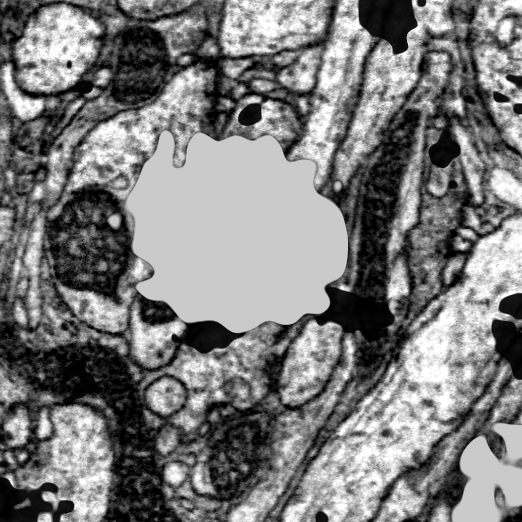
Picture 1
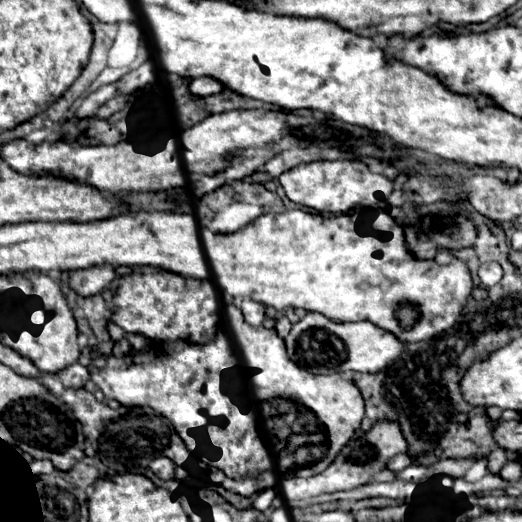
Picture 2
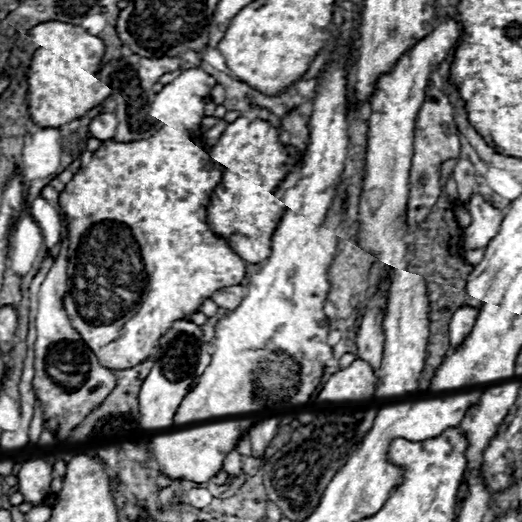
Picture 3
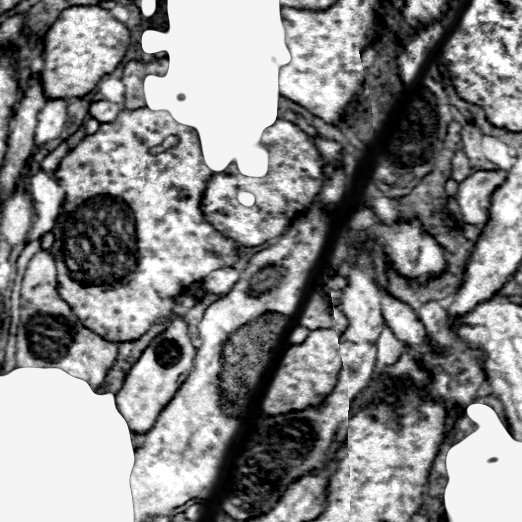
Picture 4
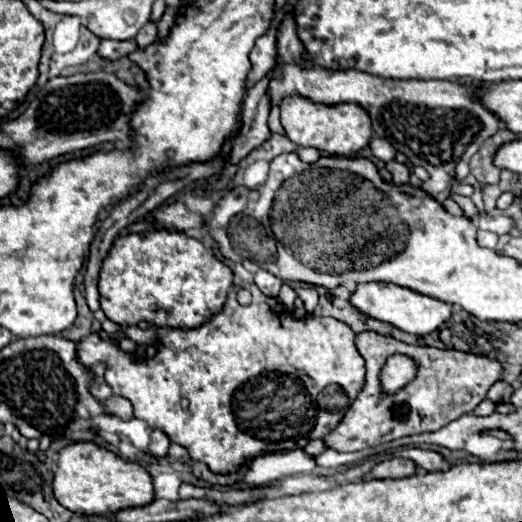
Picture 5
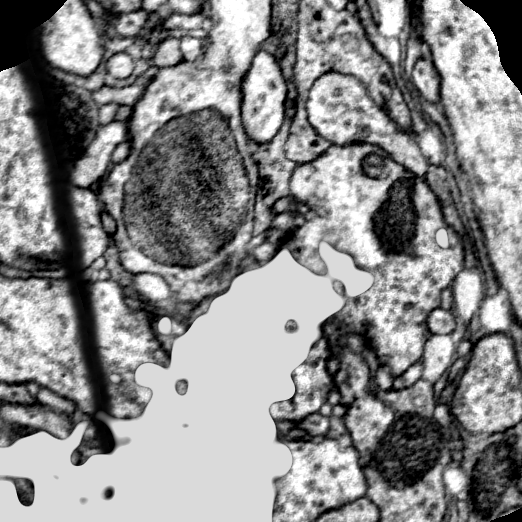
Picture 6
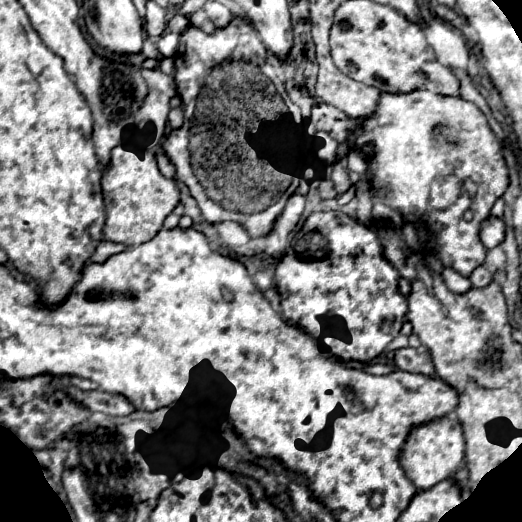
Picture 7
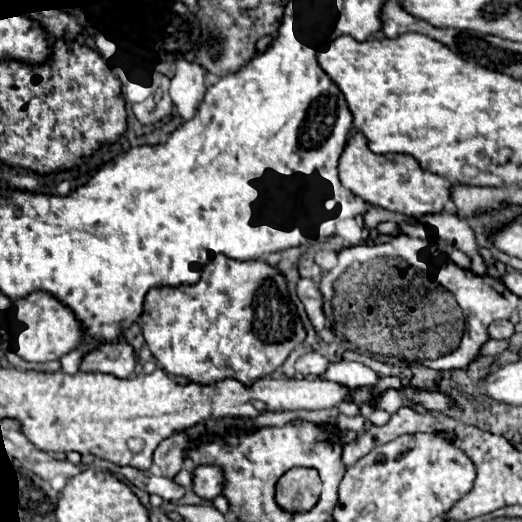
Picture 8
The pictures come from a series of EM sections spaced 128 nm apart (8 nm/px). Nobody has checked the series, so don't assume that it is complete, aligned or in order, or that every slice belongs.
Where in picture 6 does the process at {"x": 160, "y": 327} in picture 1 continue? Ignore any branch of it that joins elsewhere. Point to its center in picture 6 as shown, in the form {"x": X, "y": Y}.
{"x": 263, "y": 87}

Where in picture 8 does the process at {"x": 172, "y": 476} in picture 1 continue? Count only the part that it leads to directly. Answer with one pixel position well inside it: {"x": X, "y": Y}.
{"x": 490, "y": 347}

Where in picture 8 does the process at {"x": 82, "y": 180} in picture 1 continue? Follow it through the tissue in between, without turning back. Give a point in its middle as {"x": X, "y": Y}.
{"x": 253, "y": 462}

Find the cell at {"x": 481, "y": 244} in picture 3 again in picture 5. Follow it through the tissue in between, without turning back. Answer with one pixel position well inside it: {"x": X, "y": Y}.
{"x": 120, "y": 15}

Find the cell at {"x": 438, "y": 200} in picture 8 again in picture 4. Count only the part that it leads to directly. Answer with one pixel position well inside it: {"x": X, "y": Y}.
{"x": 306, "y": 374}

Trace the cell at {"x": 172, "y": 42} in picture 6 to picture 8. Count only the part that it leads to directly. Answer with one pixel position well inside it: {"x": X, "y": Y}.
{"x": 502, "y": 328}

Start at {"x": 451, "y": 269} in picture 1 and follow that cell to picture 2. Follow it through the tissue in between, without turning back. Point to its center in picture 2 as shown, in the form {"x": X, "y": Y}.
{"x": 206, "y": 84}

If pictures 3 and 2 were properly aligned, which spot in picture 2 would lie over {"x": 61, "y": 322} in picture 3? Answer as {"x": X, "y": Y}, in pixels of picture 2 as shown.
{"x": 331, "y": 470}

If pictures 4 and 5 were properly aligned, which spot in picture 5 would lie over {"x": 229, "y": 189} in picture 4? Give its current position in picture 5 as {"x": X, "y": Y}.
{"x": 179, "y": 305}

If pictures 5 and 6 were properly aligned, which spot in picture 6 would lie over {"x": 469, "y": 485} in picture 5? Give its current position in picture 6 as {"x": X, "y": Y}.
{"x": 434, "y": 16}

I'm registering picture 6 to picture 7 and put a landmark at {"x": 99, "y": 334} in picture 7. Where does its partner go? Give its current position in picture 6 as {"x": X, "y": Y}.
{"x": 65, "y": 344}

